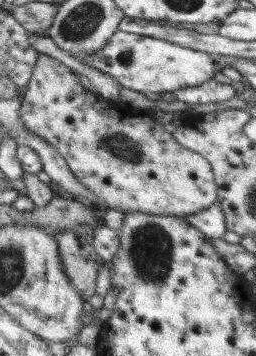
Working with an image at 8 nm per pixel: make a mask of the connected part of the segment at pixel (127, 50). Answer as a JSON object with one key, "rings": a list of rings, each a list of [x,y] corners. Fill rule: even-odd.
{"rings":[[[117,30],[99,54],[83,63],[115,77],[121,87],[141,93],[142,91],[171,92],[185,87],[197,87],[213,79],[213,75],[217,72],[214,56],[209,53],[194,51],[163,39],[127,33],[123,30]]]}

